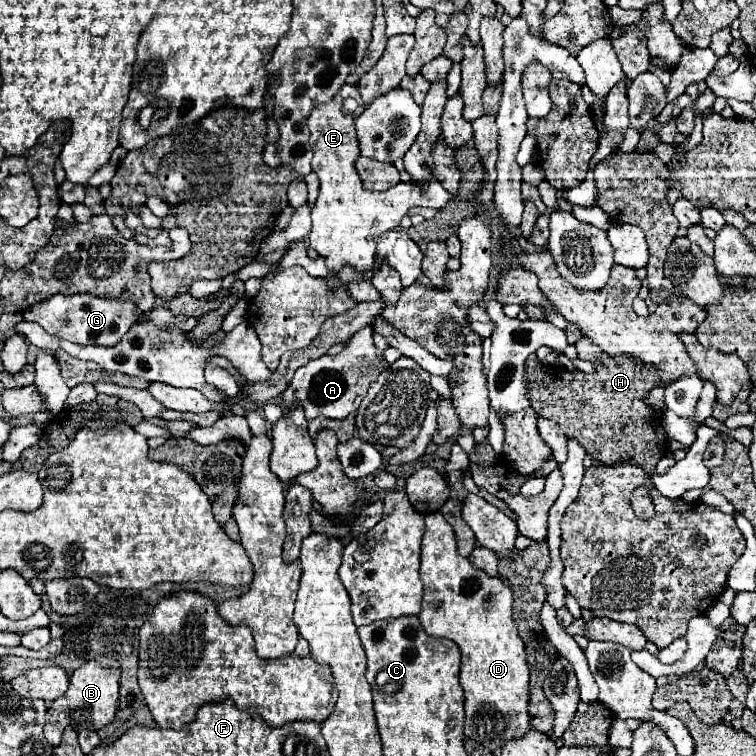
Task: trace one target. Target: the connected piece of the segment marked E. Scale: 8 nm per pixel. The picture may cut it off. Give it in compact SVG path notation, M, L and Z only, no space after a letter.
M344 84L330 102L316 106L308 118L308 128L312 132L310 144L314 152L312 170L320 178L320 194L312 208L312 230L308 234L308 242L310 248L326 258L330 270L340 270L342 264L352 264L356 270L370 274L370 268L374 266L374 242L378 234L398 228L402 216L406 216L412 206L446 206L450 194L434 178L428 190L414 186L414 182L400 182L394 186L394 190L386 192L364 190L354 166L356 158L360 156L354 122L364 112L364 108L366 104L360 98L358 88L354 84Z

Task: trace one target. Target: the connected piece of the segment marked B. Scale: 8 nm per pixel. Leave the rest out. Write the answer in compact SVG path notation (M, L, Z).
M100 656L96 660L86 662L70 676L68 692L48 704L44 736L52 746L58 746L62 740L62 732L66 726L72 726L76 732L80 730L100 730L108 726L116 712L118 712L118 682L120 682L120 668L114 658Z

